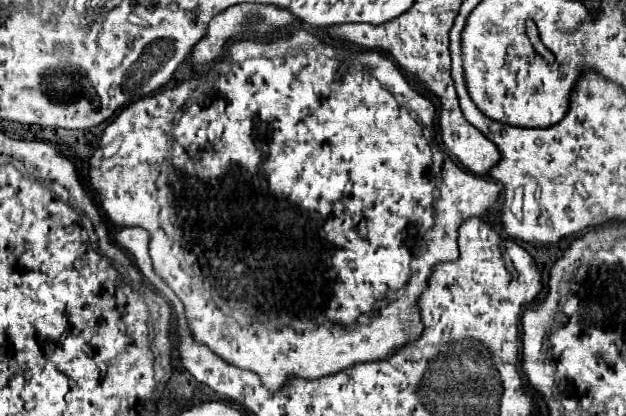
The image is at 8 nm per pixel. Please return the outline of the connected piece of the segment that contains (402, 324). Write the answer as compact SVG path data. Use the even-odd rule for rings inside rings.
M294 29L294 31L288 33L288 37L282 37L282 39L278 39L278 41L300 43L300 51L288 51L288 55L284 55L284 59L278 59L278 57L264 57L264 55L260 55L260 57L244 57L240 51L238 51L238 53L234 51L234 55L230 57L230 51L228 51L228 57L222 59L222 61L218 63L218 71L210 71L208 75L200 77L200 79L198 79L198 87L196 87L197 80L195 78L190 78L180 82L174 89L166 89L166 91L160 91L160 93L156 93L156 95L142 97L142 99L138 99L136 103L130 103L128 107L124 107L124 109L120 111L120 115L118 115L112 123L108 123L108 127L106 127L104 133L102 133L102 139L100 139L98 149L96 149L94 155L90 157L90 185L92 185L92 187L96 189L96 193L100 195L100 205L102 205L102 209L106 211L106 215L110 217L110 221L112 221L114 225L118 225L118 227L136 225L136 227L142 227L142 229L148 231L148 235L150 235L149 255L152 259L154 271L156 271L156 275L160 275L160 277L168 283L168 287L172 287L172 291L182 299L182 303L184 303L184 313L186 313L186 319L188 319L188 327L190 327L190 331L192 331L192 339L196 339L196 343L204 343L206 347L210 347L210 349L212 349L220 359L224 359L226 363L230 363L230 365L234 365L234 367L238 367L238 369L252 371L252 373L260 375L264 387L268 387L268 391L272 391L272 393L276 393L278 389L282 389L282 387L284 387L290 379L294 379L294 377L316 379L316 377L326 377L326 375L330 375L330 373L344 371L344 367L352 367L352 365L356 365L356 363L364 363L364 361L384 361L384 359L388 359L394 351L402 349L406 343L416 341L416 339L422 335L422 319L420 319L418 299L420 299L422 291L428 287L428 277L432 275L432 271L434 271L434 267L436 267L438 263L442 263L442 261L456 261L456 259L460 257L458 243L456 243L460 223L462 223L464 219L468 219L468 217L480 217L480 215L484 215L488 209L492 209L492 205L498 201L498 195L500 195L500 191L502 191L502 187L500 187L498 183L494 183L492 179L482 179L482 177L476 177L476 175L472 175L472 173L460 169L450 157L444 159L444 175L442 175L442 180L438 182L432 181L432 169L430 169L430 163L432 163L432 149L430 149L430 145L428 145L428 141L426 141L426 137L424 137L424 133L422 133L420 124L431 132L434 130L436 107L434 107L434 103L432 103L426 95L418 93L418 91L410 85L410 81L406 79L406 75L402 73L402 69L400 69L390 57L386 57L386 55L382 55L382 53L378 53L378 51L358 51L358 53L352 53L352 61L354 61L354 63L360 63L362 67L358 67L358 65L354 65L354 63L340 63L340 59L328 59L326 55L320 55L320 51L316 51L316 47L320 45L318 37L314 37L312 33L308 33L308 31L304 31L304 29ZM190 97L192 97L192 105L186 105L186 107L184 107L184 111L182 111L182 115L180 115L180 121L176 123L176 127L174 127L174 131L172 131L172 119L176 117L176 111L178 111L178 109L182 107L182 103L188 101ZM404 105L406 105L408 109L412 107L410 111L418 118L414 119L412 113L410 113ZM168 131L172 131L172 139L170 139L170 157L168 157ZM314 223L316 223L318 227L322 227L322 231L314 231ZM384 299L388 299L388 303L386 303L382 309L378 309L378 313L374 315L374 319L372 319L370 325L354 325L362 313L372 315L372 311L376 309L376 305L378 305L380 301L384 301ZM318 317L326 317L330 323L336 323L336 325L332 325L330 329L328 329L328 325L312 325L310 329L304 329L304 331L292 329L292 327L296 327L298 323L308 323L308 321L318 319Z

